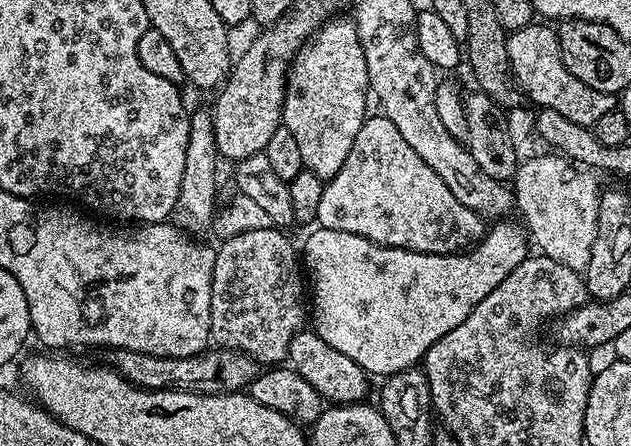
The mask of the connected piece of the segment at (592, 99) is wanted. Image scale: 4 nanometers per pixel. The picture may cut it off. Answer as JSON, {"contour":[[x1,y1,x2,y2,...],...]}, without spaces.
{"contour":[[534,21,523,29,508,32,507,57,512,78,516,86,518,83,537,102,538,108,555,109,555,113,567,117,567,121,575,121,575,125,592,128,599,117,615,110,614,96,599,89,591,89,591,85,583,85,579,77,572,75,561,60,556,30,540,22]]}

